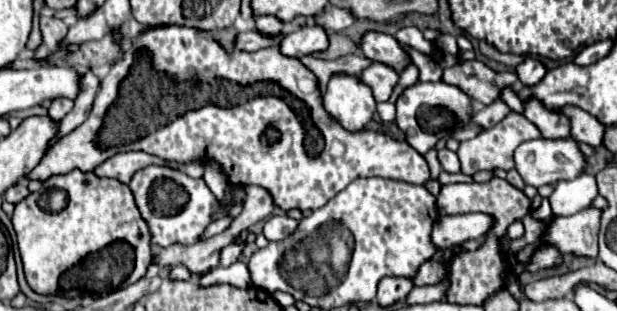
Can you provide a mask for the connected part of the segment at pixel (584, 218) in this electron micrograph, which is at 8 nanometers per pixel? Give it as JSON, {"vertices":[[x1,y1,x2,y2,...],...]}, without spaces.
{"vertices":[[588,207,570,217,554,217,544,239,552,241,562,253,574,257,598,257,598,227,600,227,600,209]]}

